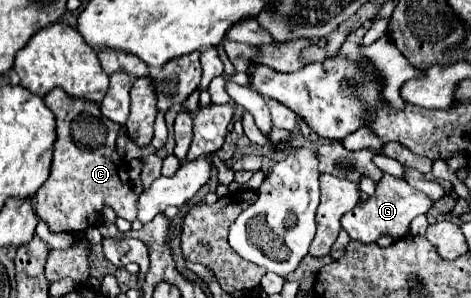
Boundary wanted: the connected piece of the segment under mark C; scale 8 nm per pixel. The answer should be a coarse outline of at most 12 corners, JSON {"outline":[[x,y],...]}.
{"outline":[[58,87],[50,177],[32,199],[52,233],[128,221],[122,127]]}

